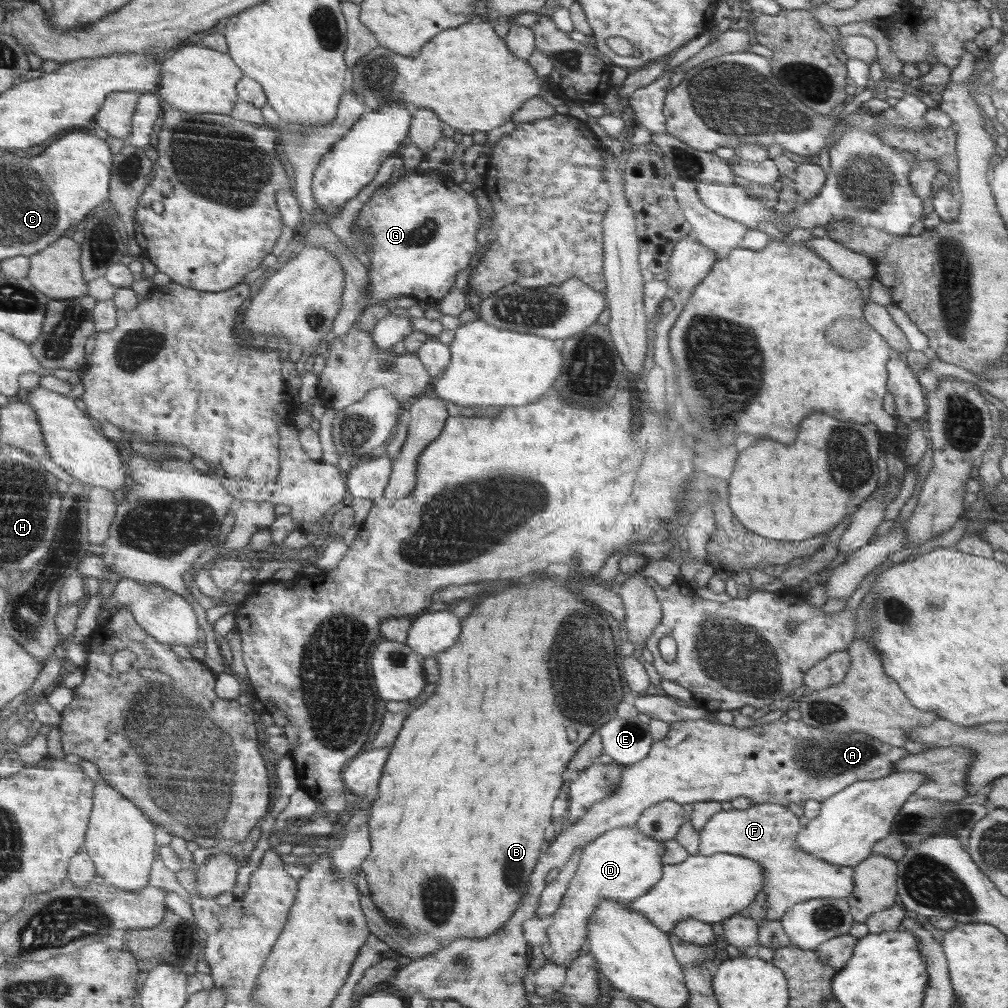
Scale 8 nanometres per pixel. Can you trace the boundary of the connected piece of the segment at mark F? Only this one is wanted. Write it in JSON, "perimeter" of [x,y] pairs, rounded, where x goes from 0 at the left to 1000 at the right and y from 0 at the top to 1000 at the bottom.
{"perimeter":[[[756,797],[740,804],[722,804],[710,808],[693,825],[692,847],[710,846],[738,848],[750,852],[758,860],[761,905],[757,915],[771,914],[790,896],[806,891],[841,892],[849,883],[846,859],[829,858],[790,842],[790,831],[797,819],[783,802],[774,798]]]}

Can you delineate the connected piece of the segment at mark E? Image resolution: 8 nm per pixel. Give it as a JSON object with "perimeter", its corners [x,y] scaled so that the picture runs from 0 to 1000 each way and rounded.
{"perimeter":[[[635,711],[607,713],[594,722],[598,739],[598,748],[609,753],[609,757],[614,760],[625,760],[638,755],[646,746],[647,728],[643,726],[643,718],[637,716]]]}

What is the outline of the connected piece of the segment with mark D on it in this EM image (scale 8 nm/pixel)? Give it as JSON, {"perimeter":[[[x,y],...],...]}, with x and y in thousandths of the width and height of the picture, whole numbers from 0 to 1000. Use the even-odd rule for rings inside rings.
{"perimeter":[[[627,819],[626,821],[605,823],[579,838],[573,861],[567,869],[563,884],[560,887],[556,901],[548,907],[549,915],[544,919],[542,925],[544,927],[544,938],[541,942],[542,954],[558,956],[579,938],[582,938],[583,914],[587,914],[587,906],[591,905],[591,898],[598,891],[607,891],[612,895],[625,897],[634,890],[639,890],[639,887],[651,879],[658,870],[658,835],[659,833],[639,828],[632,819]]]}

